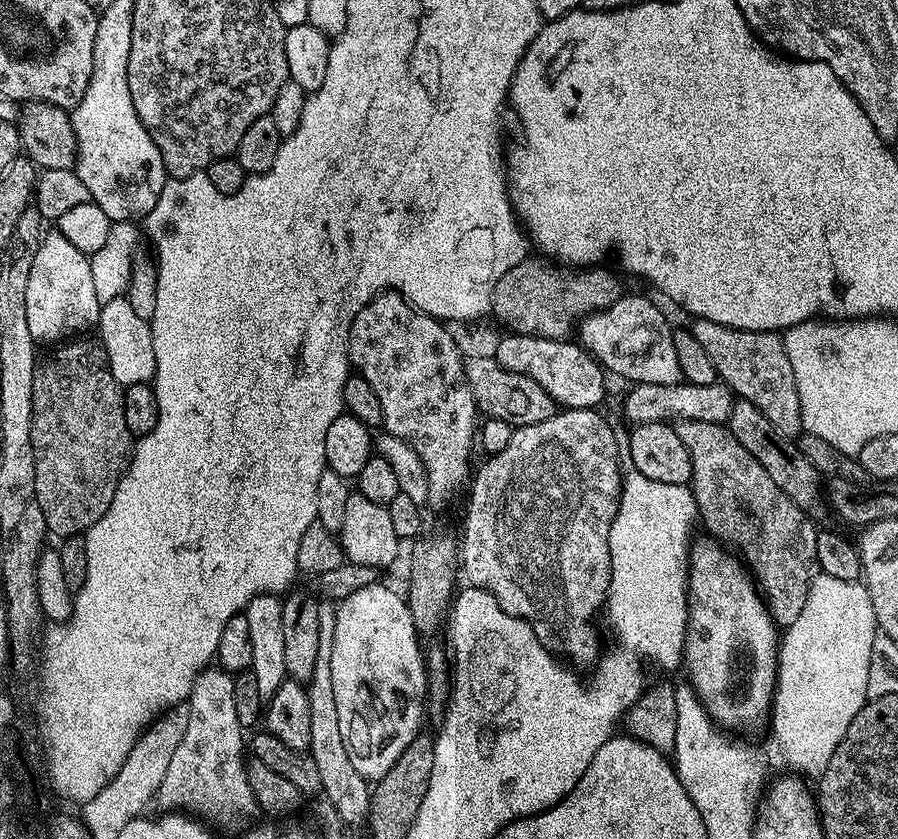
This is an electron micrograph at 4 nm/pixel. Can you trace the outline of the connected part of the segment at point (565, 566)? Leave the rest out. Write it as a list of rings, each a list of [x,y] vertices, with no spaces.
[[[566,408],[558,410],[555,415],[546,418],[546,422],[534,422],[534,426],[522,426],[513,431],[510,438],[510,446],[506,450],[498,450],[498,454],[488,456],[485,464],[480,469],[475,469],[470,480],[472,493],[468,496],[468,513],[464,516],[464,540],[462,536],[462,547],[460,550],[460,562],[462,565],[462,576],[473,588],[481,588],[490,594],[506,610],[506,614],[517,616],[525,620],[534,630],[538,642],[542,642],[549,652],[560,658],[567,658],[573,665],[588,664],[592,666],[597,663],[601,655],[600,640],[592,629],[592,619],[596,611],[605,607],[608,599],[608,587],[612,581],[612,567],[610,566],[610,526],[618,514],[620,505],[620,486],[622,483],[622,448],[616,445],[616,436],[612,428],[600,417],[601,413],[595,408]]]

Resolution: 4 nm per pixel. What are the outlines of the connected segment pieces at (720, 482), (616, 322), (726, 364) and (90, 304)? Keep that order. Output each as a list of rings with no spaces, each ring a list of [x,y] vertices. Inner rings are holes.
[[[685,420],[677,423],[675,430],[690,454],[692,497],[696,500],[699,519],[702,524],[704,520],[708,527],[707,535],[720,542],[733,540],[744,551],[743,559],[753,560],[750,568],[766,597],[773,620],[780,626],[794,623],[798,614],[802,614],[802,606],[806,606],[806,594],[810,594],[814,578],[821,573],[816,541],[818,528],[817,525],[812,525],[815,524],[813,517],[804,515],[804,511],[793,500],[786,498],[786,494],[778,490],[778,485],[770,478],[770,474],[766,474],[765,468],[758,463],[758,458],[754,458],[750,450],[744,449],[742,442],[738,442],[738,438],[734,438],[734,434],[725,425]]]
[[[621,295],[614,306],[610,306],[601,312],[595,312],[585,316],[578,324],[579,343],[589,352],[595,360],[609,373],[617,372],[620,376],[632,380],[633,385],[653,384],[654,386],[670,386],[681,383],[682,377],[678,366],[678,354],[674,354],[674,338],[672,333],[673,325],[668,325],[668,320],[664,317],[664,312],[652,300],[647,300],[644,296]]]
[[[693,319],[690,330],[714,362],[717,377],[727,384],[739,399],[748,400],[774,426],[778,434],[796,438],[804,432],[802,406],[798,402],[798,386],[794,382],[794,369],[786,358],[784,337],[779,332],[747,332],[722,326],[718,322]]]
[[[55,230],[49,231],[48,236],[45,235],[41,239],[38,250],[34,254],[34,262],[30,266],[30,282],[28,283],[26,289],[26,319],[28,325],[30,326],[30,334],[37,342],[44,342],[44,340],[56,340],[52,342],[60,342],[65,338],[75,337],[77,334],[84,334],[88,327],[99,325],[100,323],[100,305],[102,303],[101,293],[98,293],[94,290],[94,274],[92,273],[92,261],[89,257],[82,254],[82,250],[77,250],[70,242],[66,242],[66,238],[62,238],[62,234]]]

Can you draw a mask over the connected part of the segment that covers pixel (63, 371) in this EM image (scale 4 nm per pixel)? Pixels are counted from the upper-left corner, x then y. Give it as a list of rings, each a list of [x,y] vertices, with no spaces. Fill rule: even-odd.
[[[72,338],[61,343],[49,356],[39,357],[34,370],[34,394],[32,395],[32,445],[34,446],[34,490],[38,494],[38,506],[42,506],[42,518],[45,529],[52,532],[56,538],[69,536],[84,536],[106,510],[110,510],[110,502],[114,502],[114,494],[118,490],[120,480],[124,477],[124,471],[128,469],[128,461],[131,460],[134,451],[134,438],[126,426],[126,414],[124,413],[124,393],[122,386],[114,378],[114,374],[108,365],[108,359],[104,353],[104,345],[95,339]]]

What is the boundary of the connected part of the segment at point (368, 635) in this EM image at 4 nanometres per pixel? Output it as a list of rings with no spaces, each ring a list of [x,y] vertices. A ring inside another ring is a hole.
[[[377,582],[366,586],[362,590],[354,590],[346,599],[339,601],[336,610],[336,625],[334,626],[334,650],[330,654],[330,674],[334,674],[334,695],[338,701],[338,727],[342,730],[342,742],[346,742],[346,754],[350,754],[350,762],[354,762],[354,770],[362,774],[364,779],[369,782],[375,782],[381,776],[398,762],[402,750],[414,742],[414,738],[421,732],[423,720],[426,720],[426,697],[428,695],[428,674],[426,671],[426,656],[422,651],[420,653],[421,637],[414,626],[414,618],[408,609],[407,599],[400,596],[392,588],[387,588],[383,582]]]

